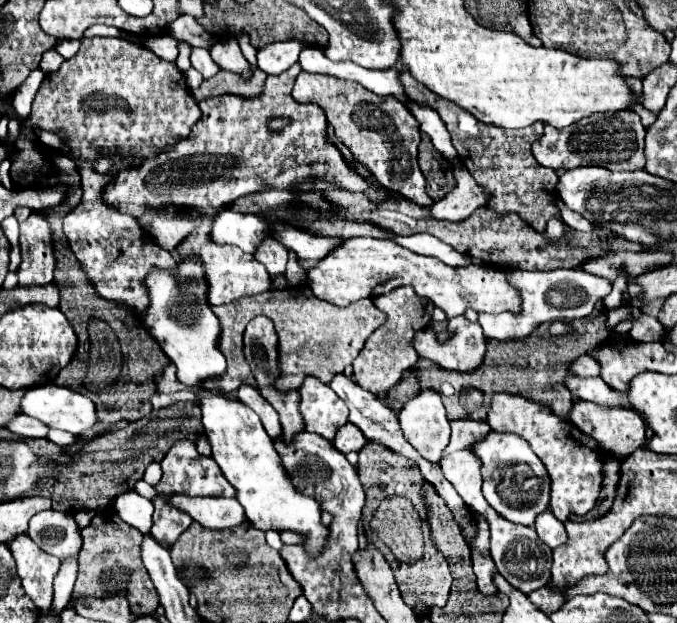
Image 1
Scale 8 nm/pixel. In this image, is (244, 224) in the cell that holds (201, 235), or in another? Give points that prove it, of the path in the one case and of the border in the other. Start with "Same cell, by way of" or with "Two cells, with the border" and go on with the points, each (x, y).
Two cells, with the border (214, 218), (211, 237), (215, 243), (220, 243), (221, 245), (233, 244), (236, 247), (240, 247), (244, 253), (254, 255)

